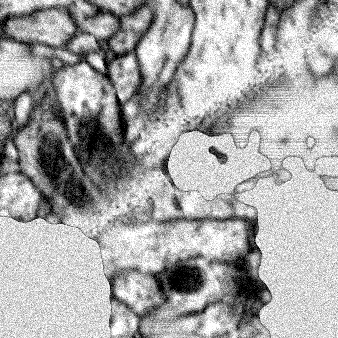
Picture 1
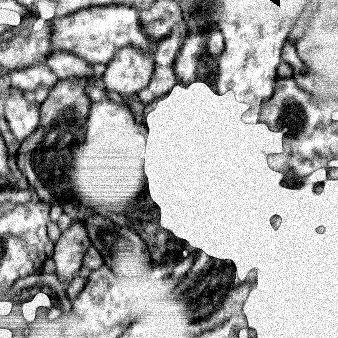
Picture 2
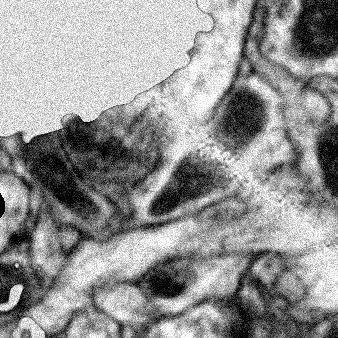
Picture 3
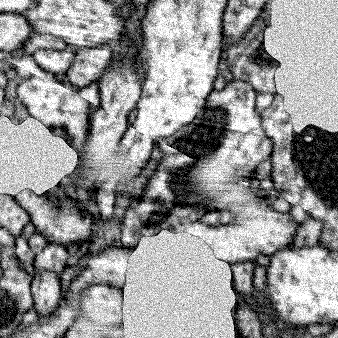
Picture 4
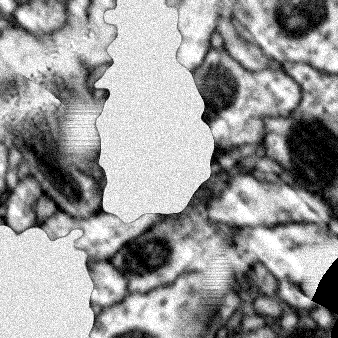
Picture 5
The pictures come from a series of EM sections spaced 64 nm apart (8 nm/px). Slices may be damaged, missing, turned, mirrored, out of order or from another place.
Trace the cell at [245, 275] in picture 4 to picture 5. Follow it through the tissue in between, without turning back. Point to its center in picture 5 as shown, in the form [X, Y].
[241, 257]

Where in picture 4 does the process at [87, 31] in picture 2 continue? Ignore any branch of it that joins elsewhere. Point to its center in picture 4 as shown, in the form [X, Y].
[76, 15]

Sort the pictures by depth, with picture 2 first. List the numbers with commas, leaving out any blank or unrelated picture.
2, 5, 3, 1, 4

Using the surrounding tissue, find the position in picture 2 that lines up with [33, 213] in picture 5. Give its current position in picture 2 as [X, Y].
[79, 269]

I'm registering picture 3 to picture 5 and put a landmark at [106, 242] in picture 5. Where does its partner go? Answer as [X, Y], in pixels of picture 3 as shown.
[133, 265]

